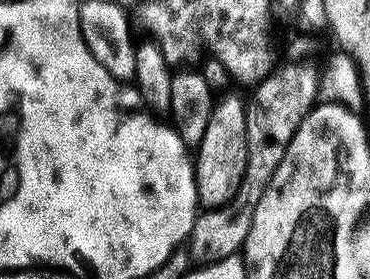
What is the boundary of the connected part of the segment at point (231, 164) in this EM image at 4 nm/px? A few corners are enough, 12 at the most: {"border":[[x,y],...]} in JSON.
{"border":[[227,95],[211,108],[193,159],[204,208],[239,191],[247,108]]}

